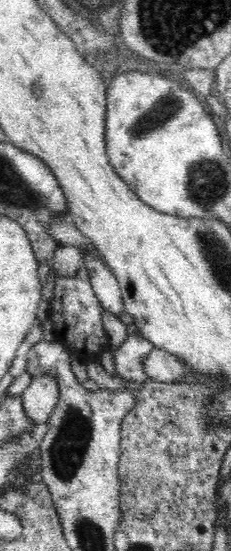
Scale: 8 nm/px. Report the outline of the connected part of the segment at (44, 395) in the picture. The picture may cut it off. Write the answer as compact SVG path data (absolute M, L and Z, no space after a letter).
M51 374L33 377L21 397L26 416L34 424L44 424L59 399L57 380Z

